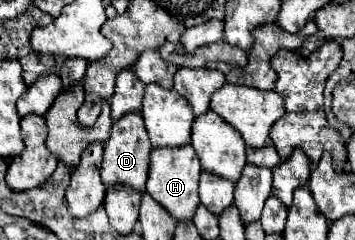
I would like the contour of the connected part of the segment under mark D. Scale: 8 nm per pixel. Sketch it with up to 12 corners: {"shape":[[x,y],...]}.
{"shape":[[139,112],[105,142],[101,178],[145,190],[151,142]]}

